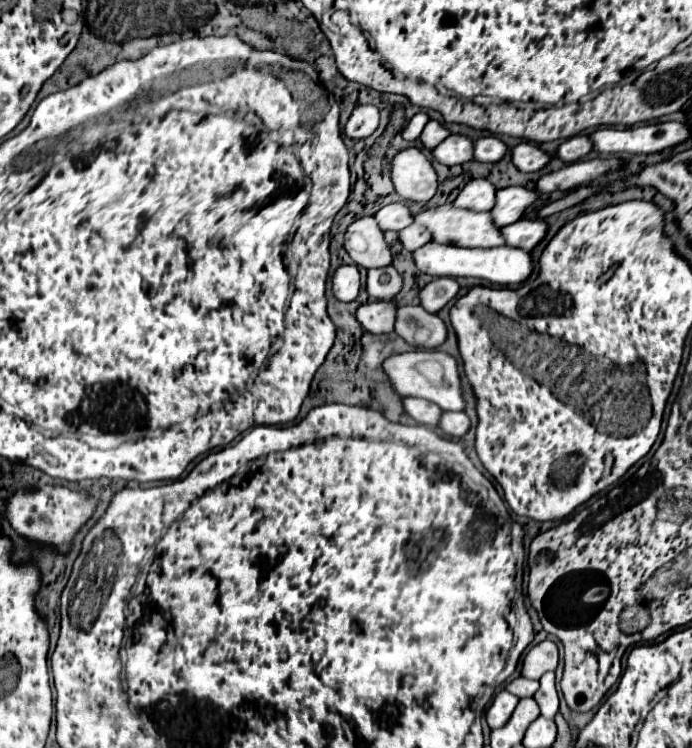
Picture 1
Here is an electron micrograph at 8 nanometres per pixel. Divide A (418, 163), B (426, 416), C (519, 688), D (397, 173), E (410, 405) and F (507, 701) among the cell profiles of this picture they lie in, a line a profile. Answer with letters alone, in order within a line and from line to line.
A D
B E
C
F

